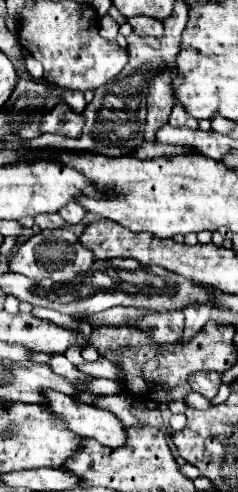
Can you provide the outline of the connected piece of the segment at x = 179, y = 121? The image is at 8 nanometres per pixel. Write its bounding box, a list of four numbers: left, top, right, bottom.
[169,103,197,129]

